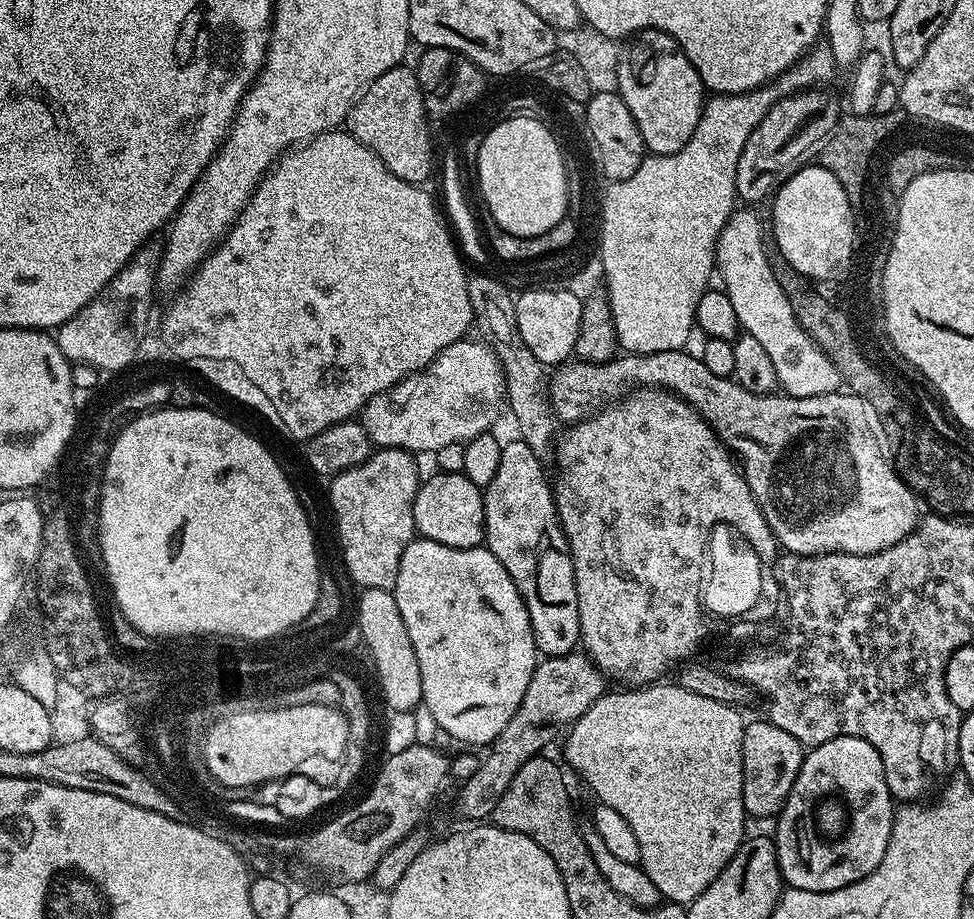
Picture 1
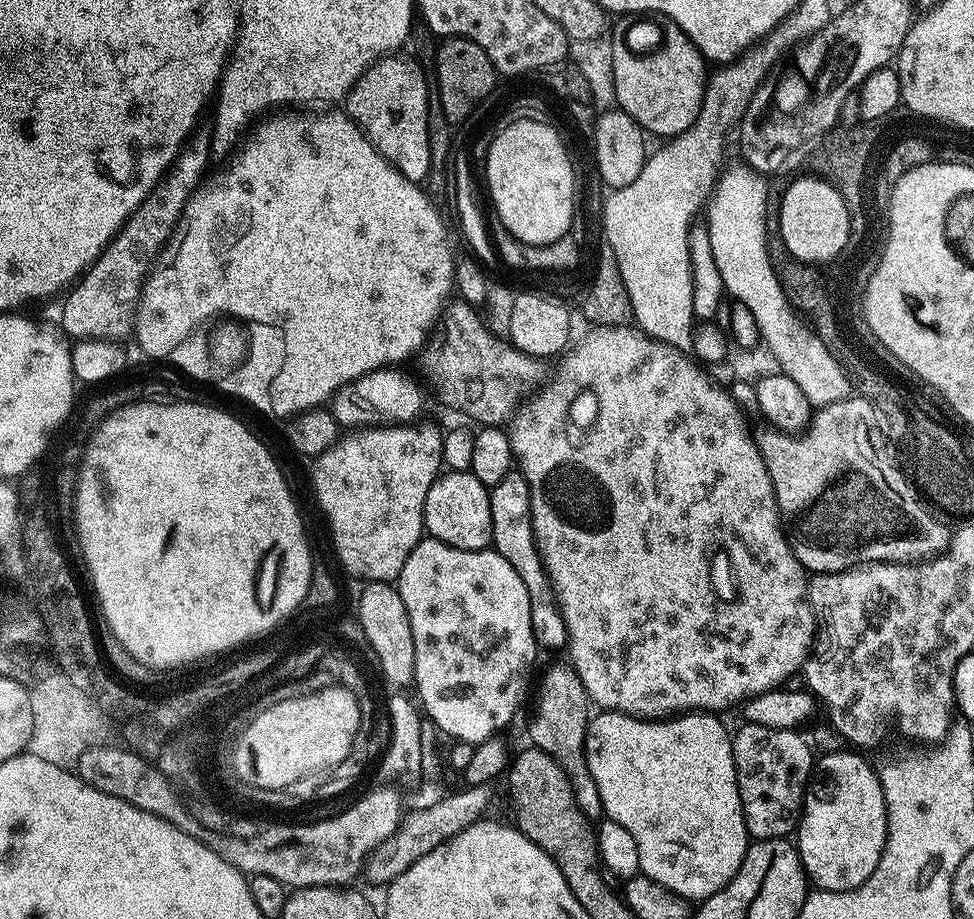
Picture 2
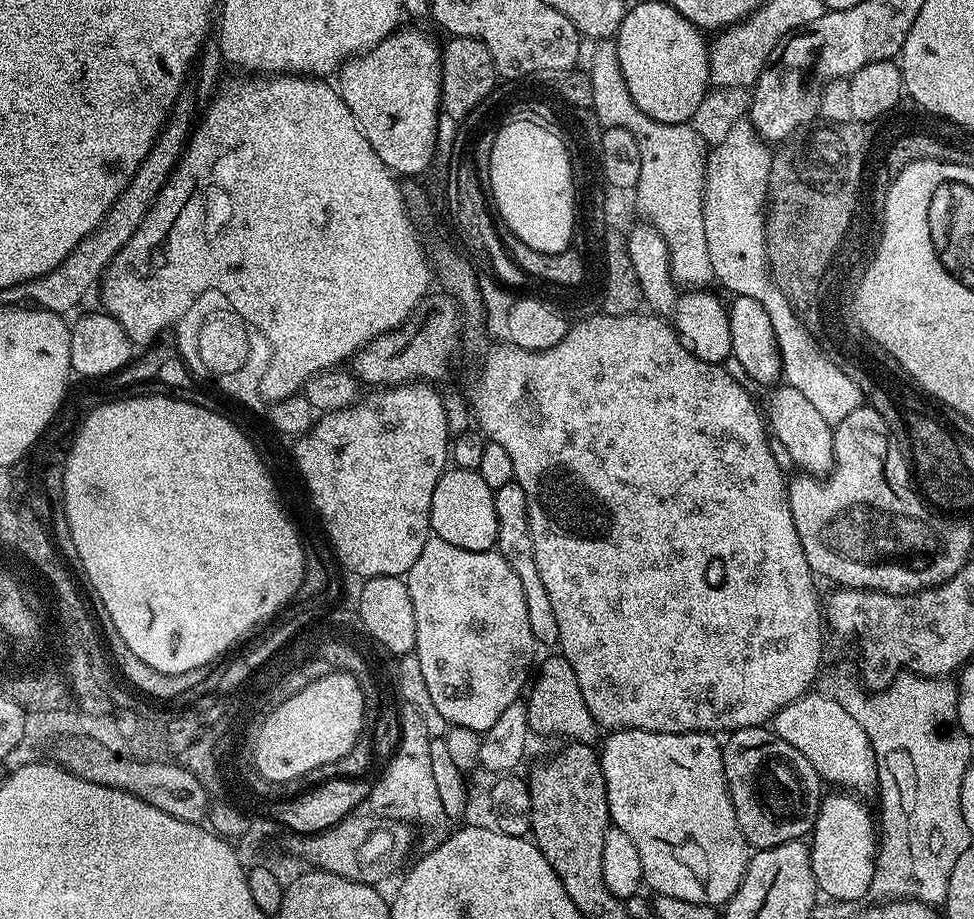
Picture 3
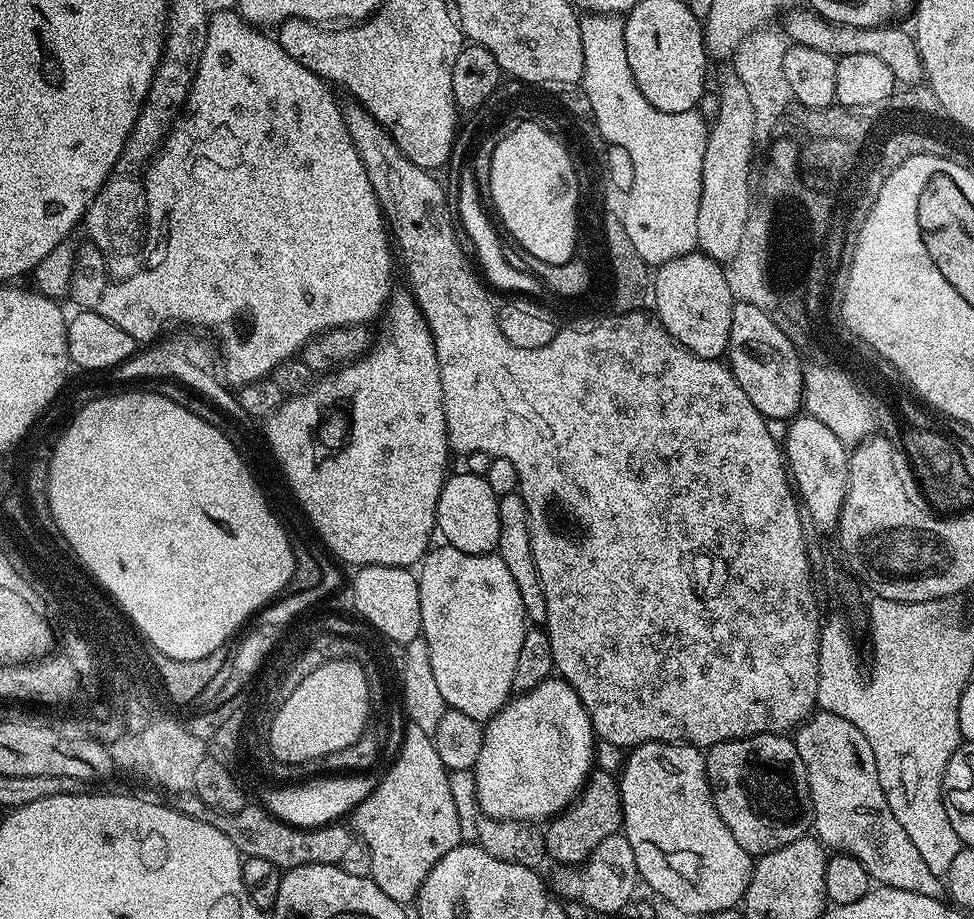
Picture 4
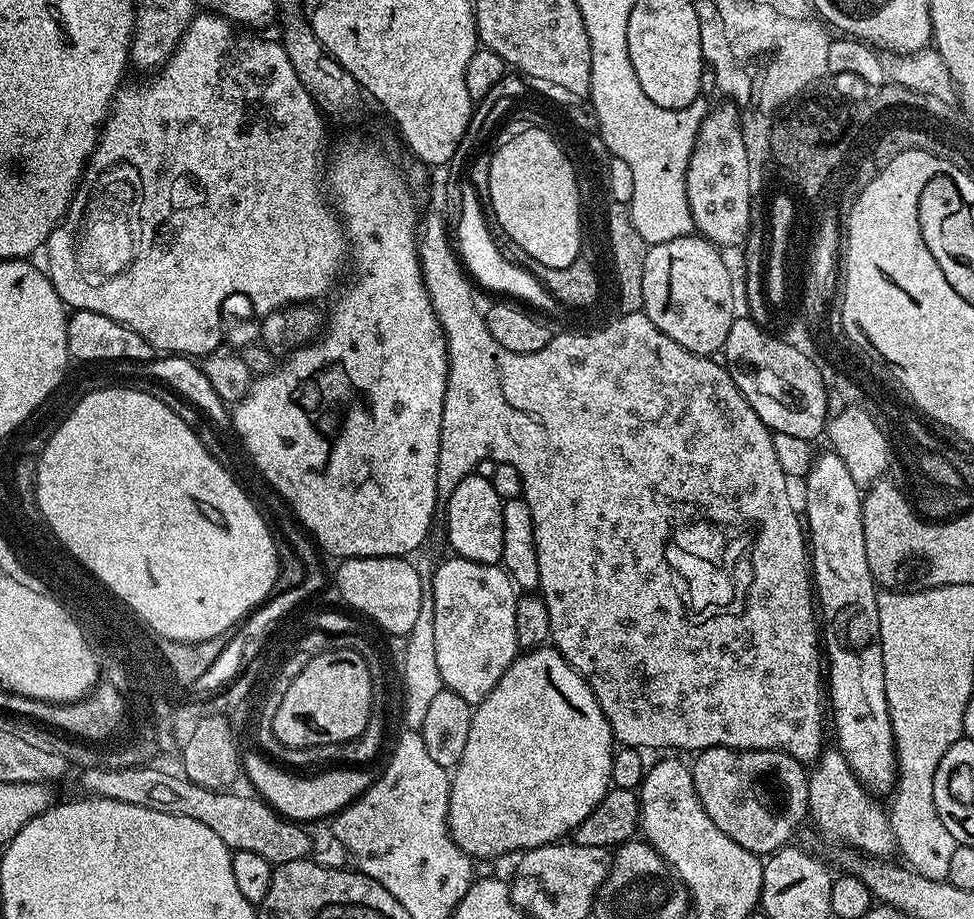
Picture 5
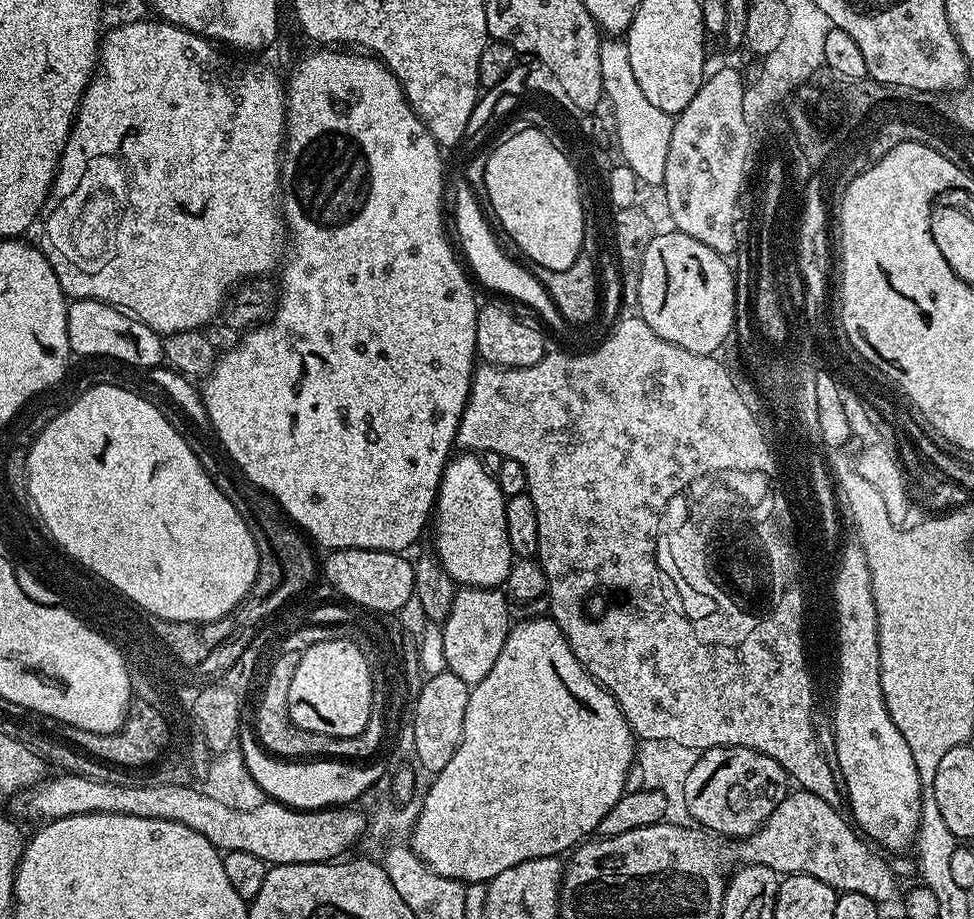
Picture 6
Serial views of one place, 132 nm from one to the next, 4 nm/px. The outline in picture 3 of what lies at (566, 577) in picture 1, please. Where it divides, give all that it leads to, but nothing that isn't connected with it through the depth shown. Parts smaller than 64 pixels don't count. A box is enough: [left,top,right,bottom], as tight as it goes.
[494,483,559,645]

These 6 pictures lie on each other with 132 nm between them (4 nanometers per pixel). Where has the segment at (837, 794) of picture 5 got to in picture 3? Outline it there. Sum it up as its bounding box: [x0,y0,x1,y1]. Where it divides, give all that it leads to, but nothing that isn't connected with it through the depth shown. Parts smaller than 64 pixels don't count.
[770,692,877,792]

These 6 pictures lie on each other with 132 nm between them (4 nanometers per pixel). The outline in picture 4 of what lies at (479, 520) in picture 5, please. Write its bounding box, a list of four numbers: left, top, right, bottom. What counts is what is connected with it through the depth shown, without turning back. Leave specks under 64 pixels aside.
[436,472,500,556]

